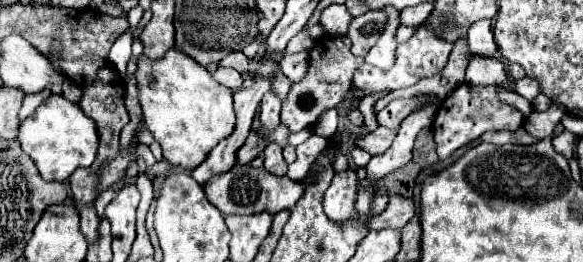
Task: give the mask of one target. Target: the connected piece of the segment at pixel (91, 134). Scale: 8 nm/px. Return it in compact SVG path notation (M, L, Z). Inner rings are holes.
M50 94L32 116L20 122L18 142L22 144L22 150L36 162L42 178L64 182L76 168L90 166L94 162L98 132L94 120L88 118L78 104L68 102L60 94Z

